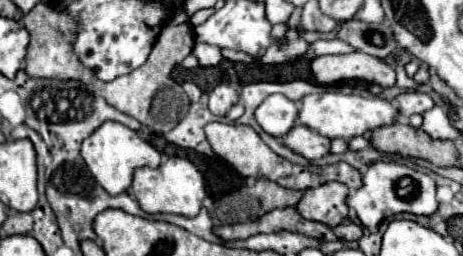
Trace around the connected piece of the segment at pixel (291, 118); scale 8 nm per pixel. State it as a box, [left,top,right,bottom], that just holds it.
[255,94,297,136]

